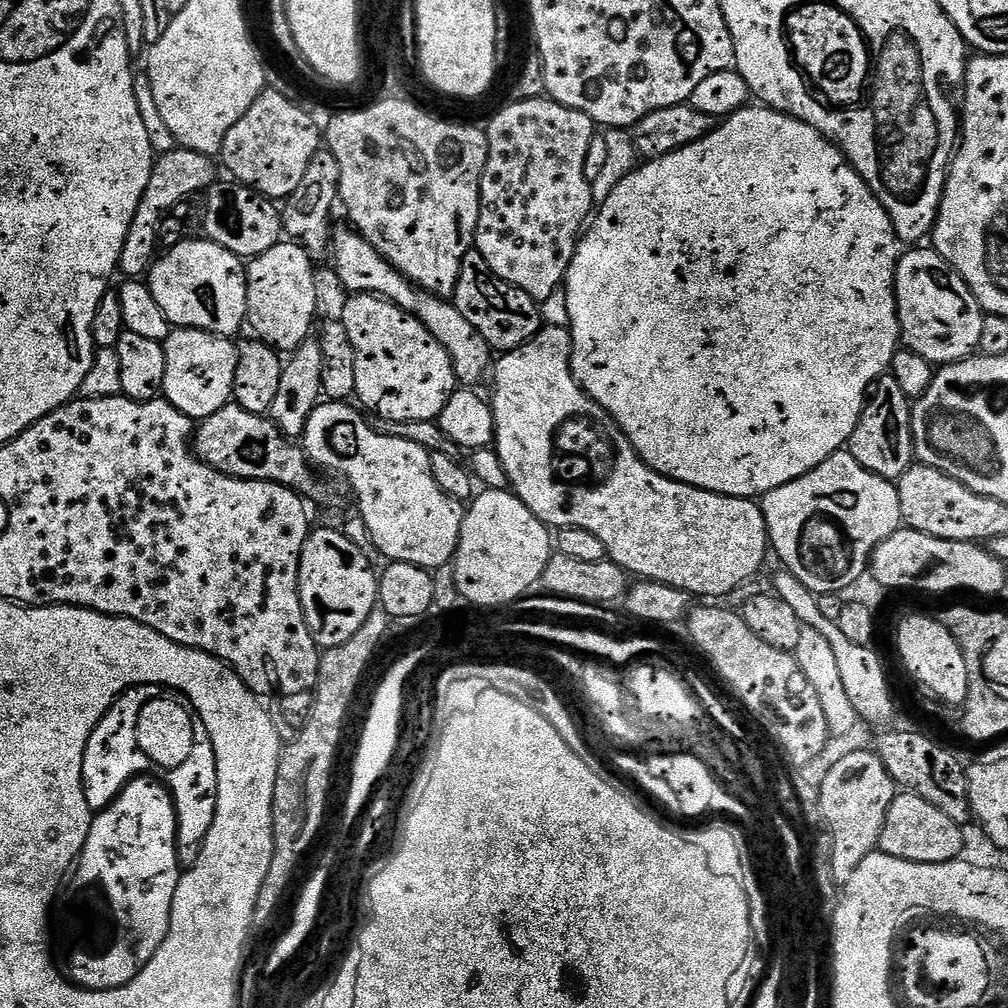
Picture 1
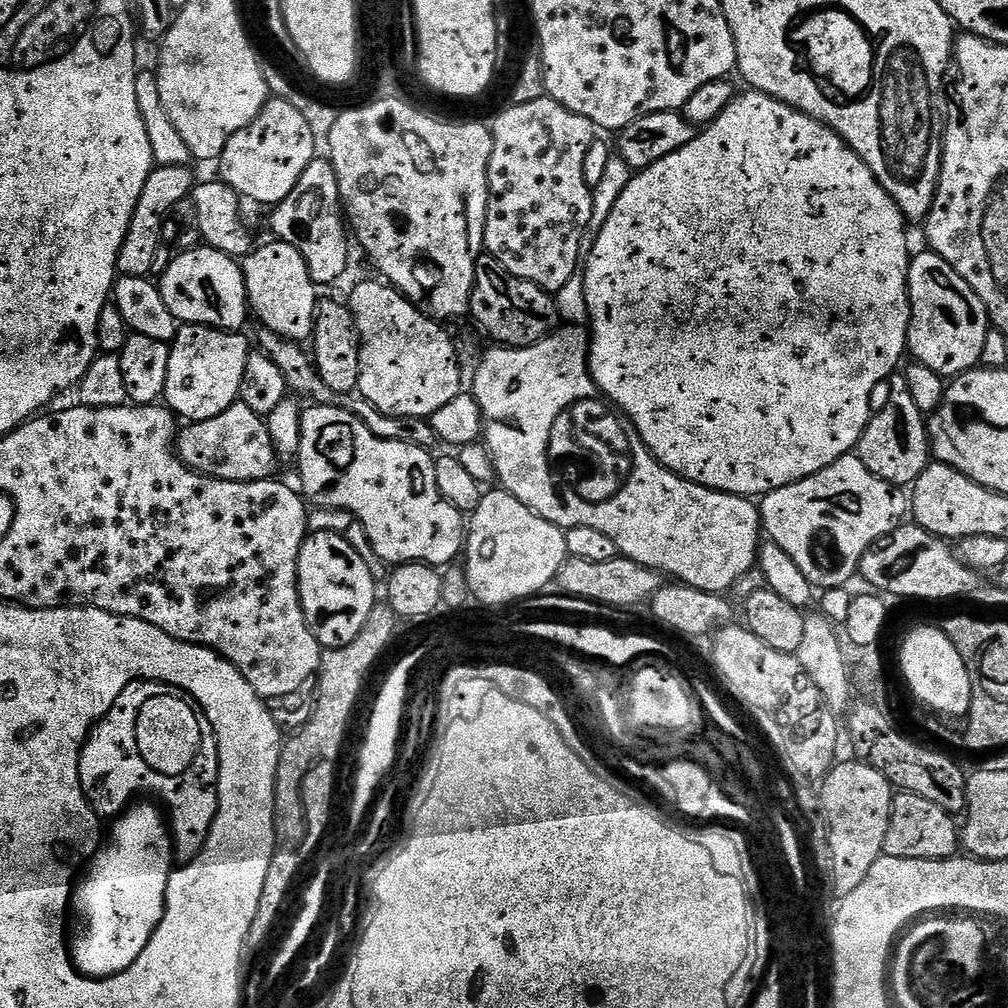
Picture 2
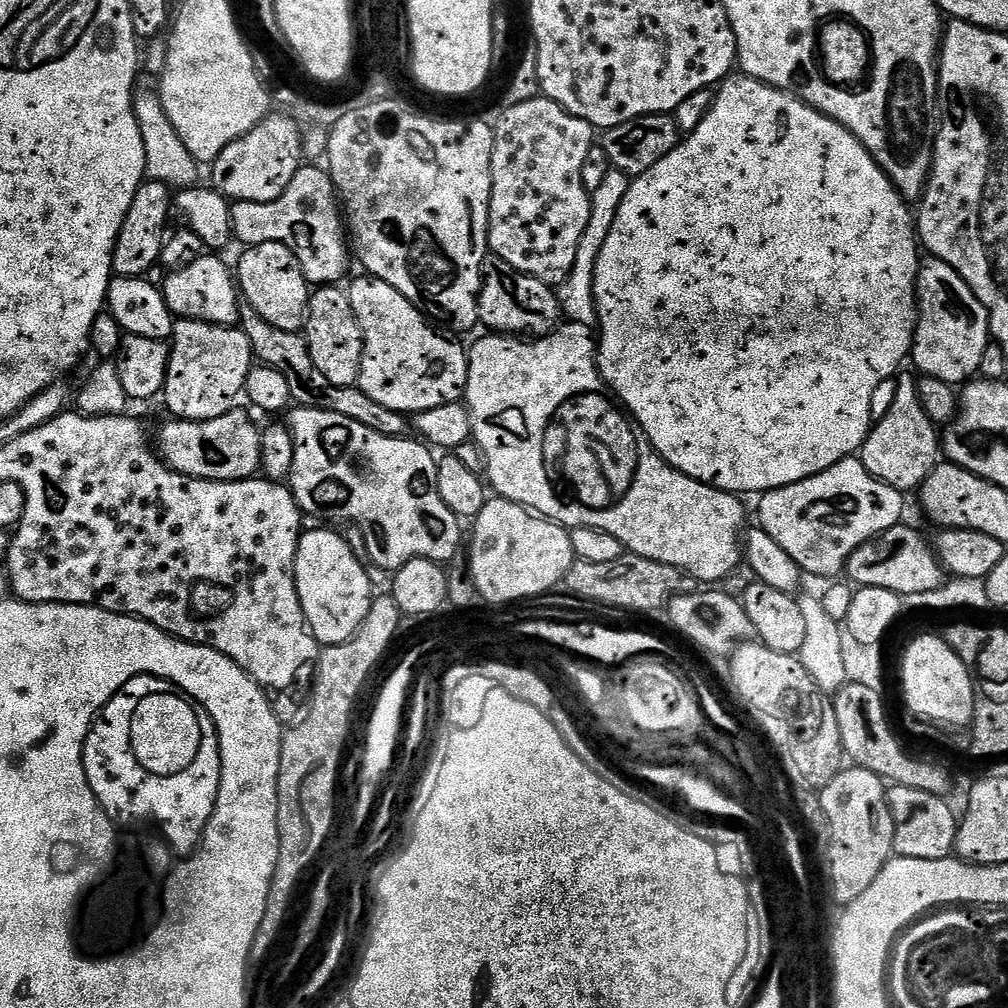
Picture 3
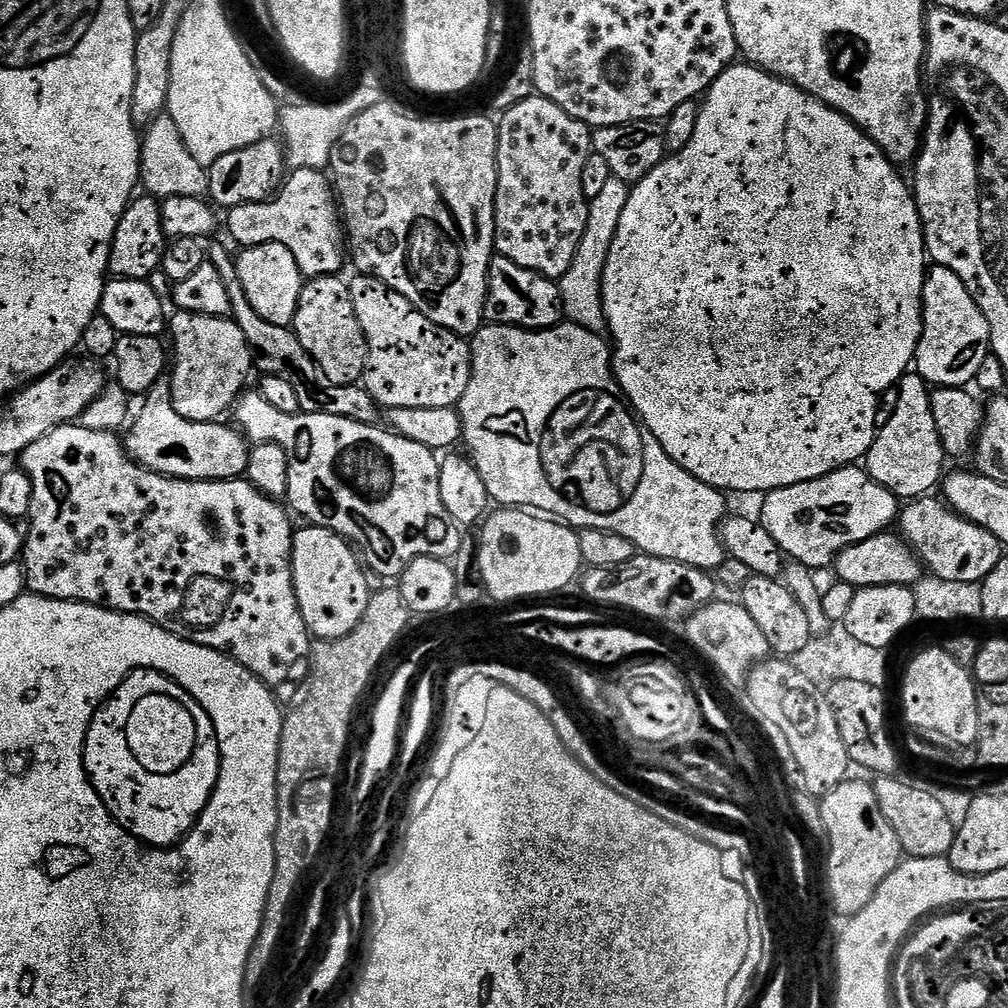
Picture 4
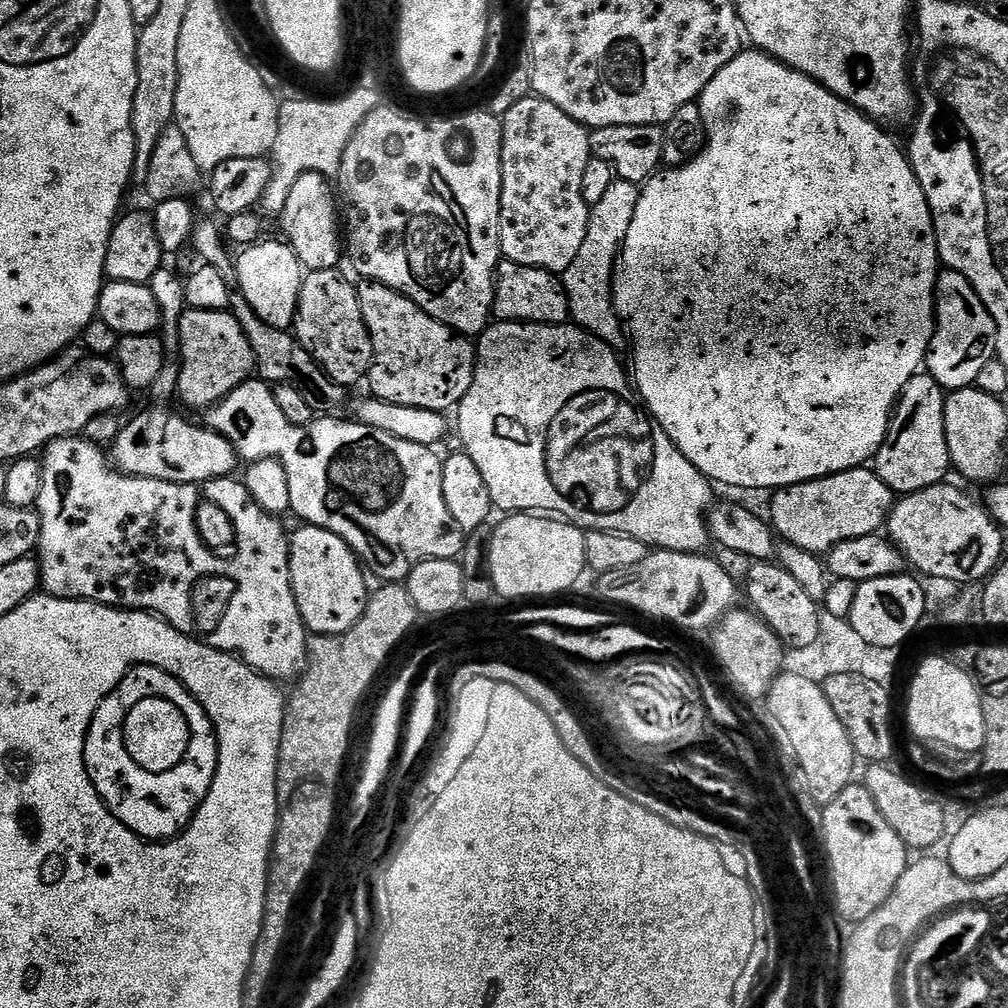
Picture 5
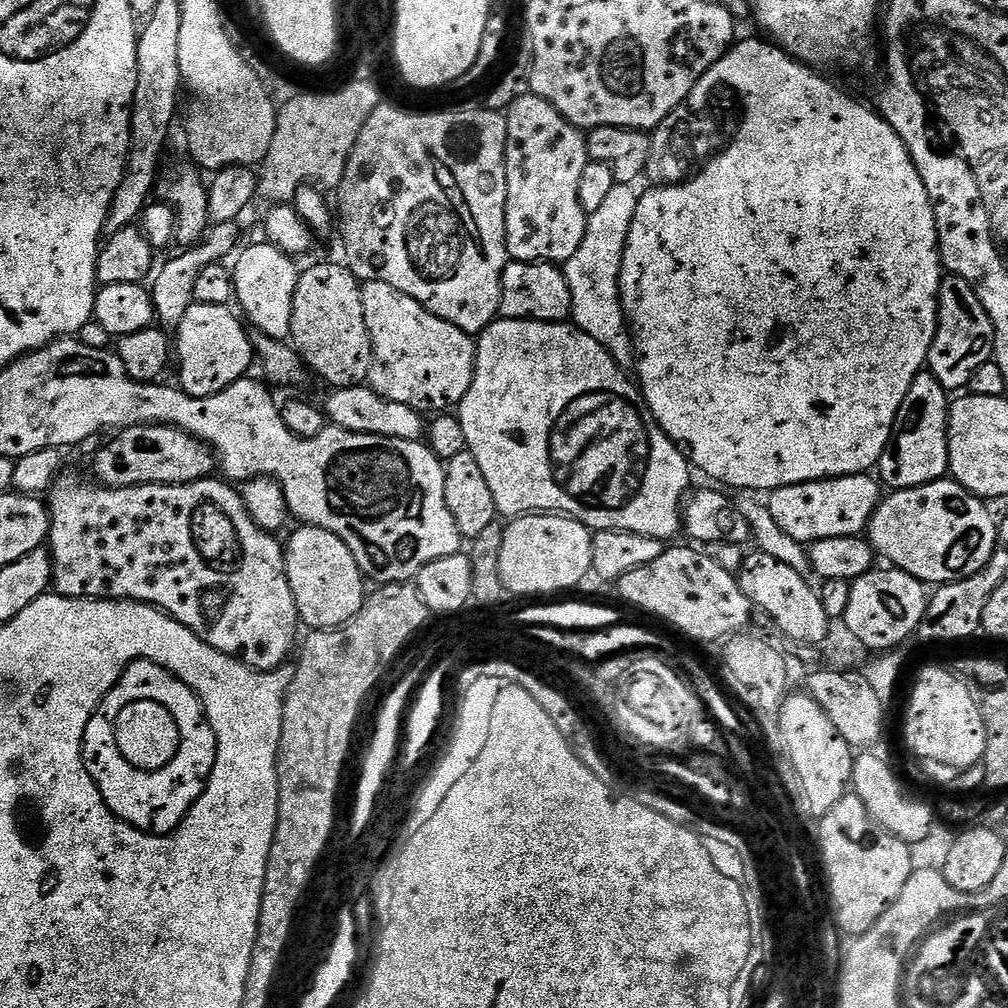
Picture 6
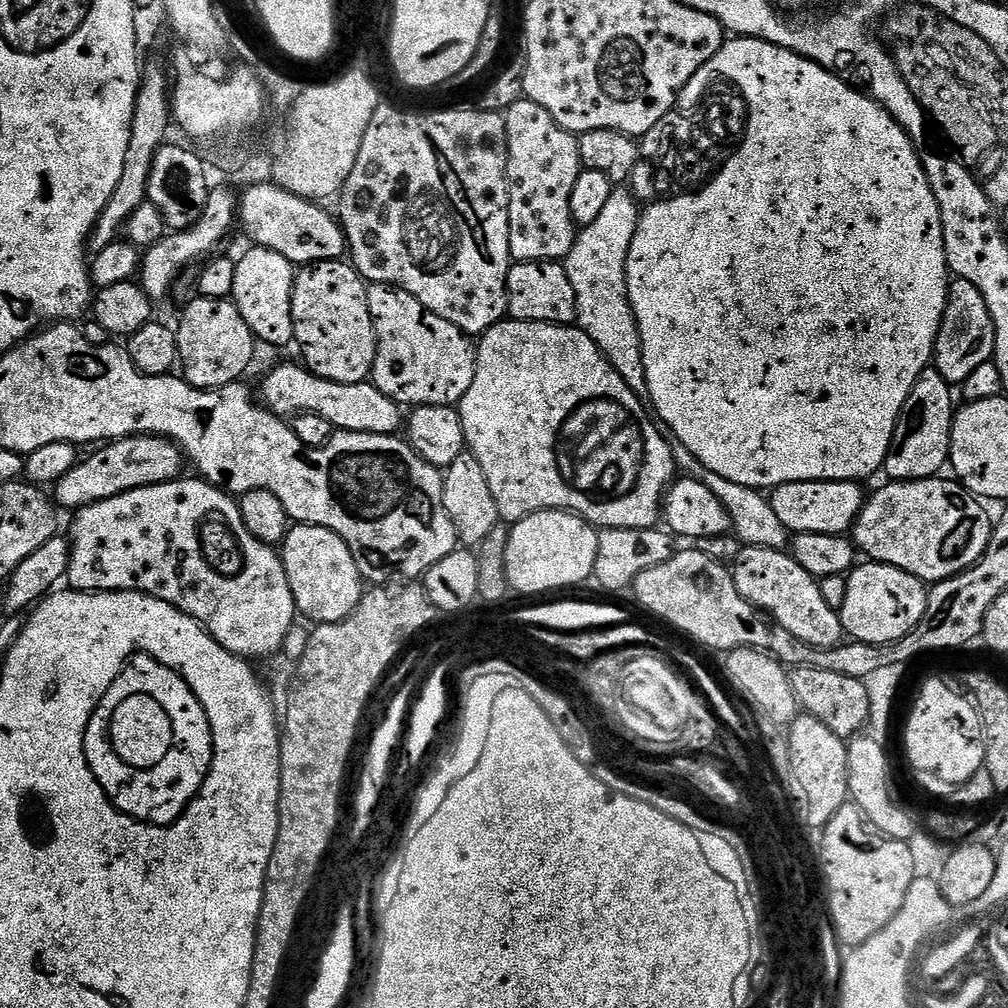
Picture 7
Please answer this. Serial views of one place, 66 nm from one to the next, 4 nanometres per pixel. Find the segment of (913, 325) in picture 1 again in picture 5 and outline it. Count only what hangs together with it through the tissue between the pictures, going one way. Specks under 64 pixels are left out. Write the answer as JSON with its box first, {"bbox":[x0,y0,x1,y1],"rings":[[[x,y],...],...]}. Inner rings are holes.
{"bbox":[926,271,995,390],"rings":[[[941,271],[936,277],[936,329],[926,357],[927,375],[933,376],[945,390],[973,387],[982,366],[993,359],[995,347],[994,318],[990,318],[974,286],[962,274]]]}

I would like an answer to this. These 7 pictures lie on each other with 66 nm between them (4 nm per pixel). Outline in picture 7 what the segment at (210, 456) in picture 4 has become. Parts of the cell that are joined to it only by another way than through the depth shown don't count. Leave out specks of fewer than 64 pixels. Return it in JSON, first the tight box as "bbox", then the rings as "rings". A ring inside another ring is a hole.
{"bbox":[54,436,186,510],"rings":[[[127,436],[124,440],[113,440],[105,443],[104,449],[99,451],[94,458],[87,459],[86,462],[80,464],[77,463],[70,470],[70,474],[66,474],[55,484],[56,496],[54,495],[54,500],[61,509],[79,510],[99,500],[114,498],[118,494],[126,494],[135,488],[148,488],[152,484],[165,484],[171,480],[179,480],[183,473],[180,471],[183,468],[186,468],[186,457],[181,452],[180,447],[172,441],[165,440],[163,436]]]}

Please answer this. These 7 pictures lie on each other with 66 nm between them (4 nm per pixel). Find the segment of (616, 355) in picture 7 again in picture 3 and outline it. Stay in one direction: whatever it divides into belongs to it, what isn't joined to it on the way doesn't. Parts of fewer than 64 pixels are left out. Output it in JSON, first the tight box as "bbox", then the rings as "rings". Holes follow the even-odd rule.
{"bbox":[558,170,630,324],"rings":[[[610,170],[605,180],[598,185],[598,190],[590,193],[590,222],[586,222],[586,230],[582,233],[582,242],[578,242],[578,255],[574,258],[574,270],[558,286],[560,311],[573,324],[597,323],[596,299],[594,298],[594,266],[598,262],[598,254],[602,254],[602,245],[606,242],[606,234],[610,234],[610,226],[614,226],[614,218],[618,218],[618,206],[622,206],[622,198],[626,198],[630,178],[625,172]]]}

